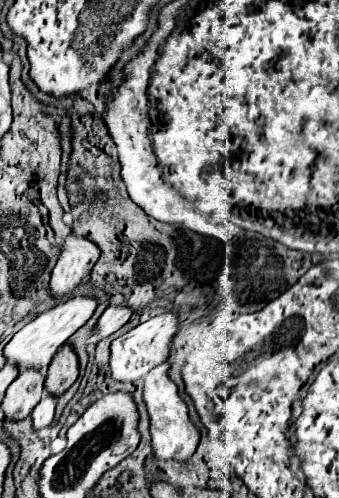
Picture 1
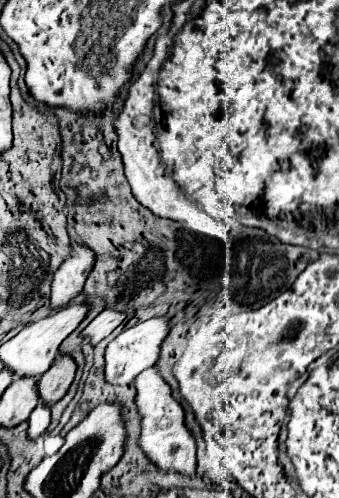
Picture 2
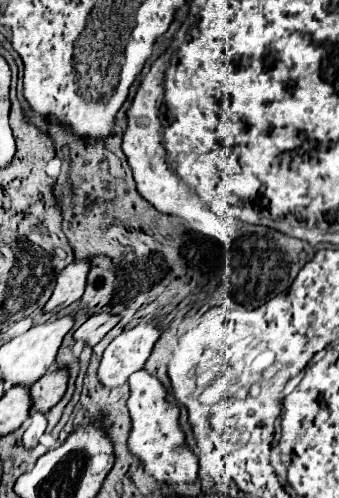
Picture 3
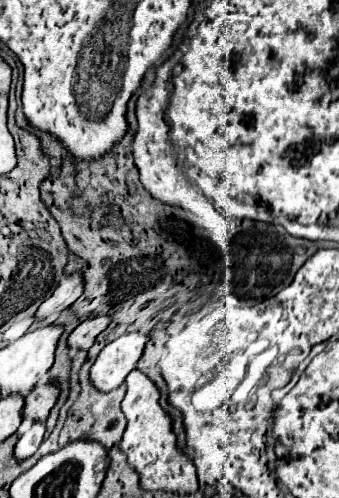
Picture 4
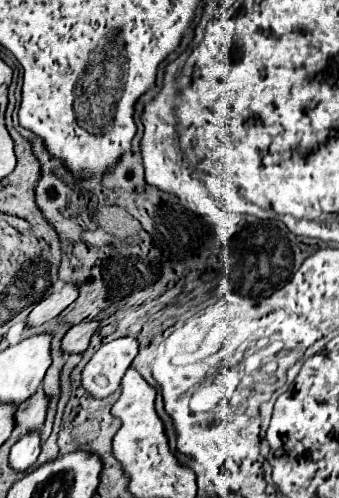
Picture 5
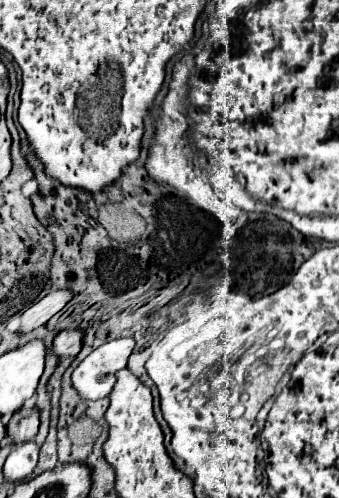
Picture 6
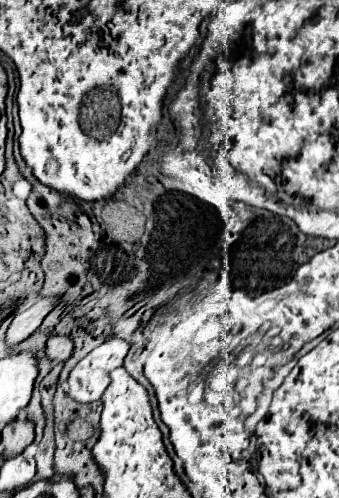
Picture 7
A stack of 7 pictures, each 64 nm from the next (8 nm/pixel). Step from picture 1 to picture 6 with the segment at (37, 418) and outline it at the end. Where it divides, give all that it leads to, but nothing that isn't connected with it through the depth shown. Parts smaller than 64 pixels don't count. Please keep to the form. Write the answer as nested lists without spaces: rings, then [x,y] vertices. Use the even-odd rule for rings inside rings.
[[[34,440],[16,444],[4,464],[6,480],[18,482],[18,480],[28,478],[36,466],[36,462],[38,462],[38,444]]]

